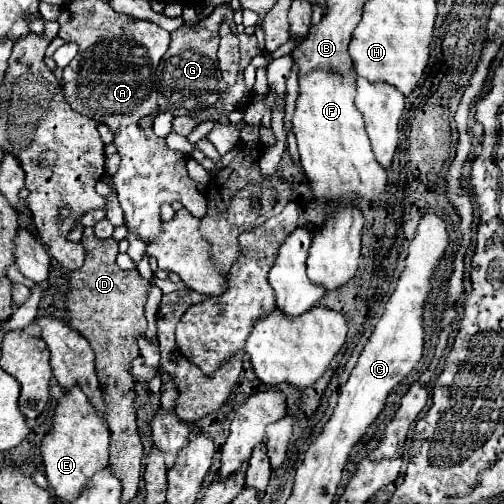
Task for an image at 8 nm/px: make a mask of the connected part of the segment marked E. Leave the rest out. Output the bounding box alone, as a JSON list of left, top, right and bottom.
[42,387,110,503]

